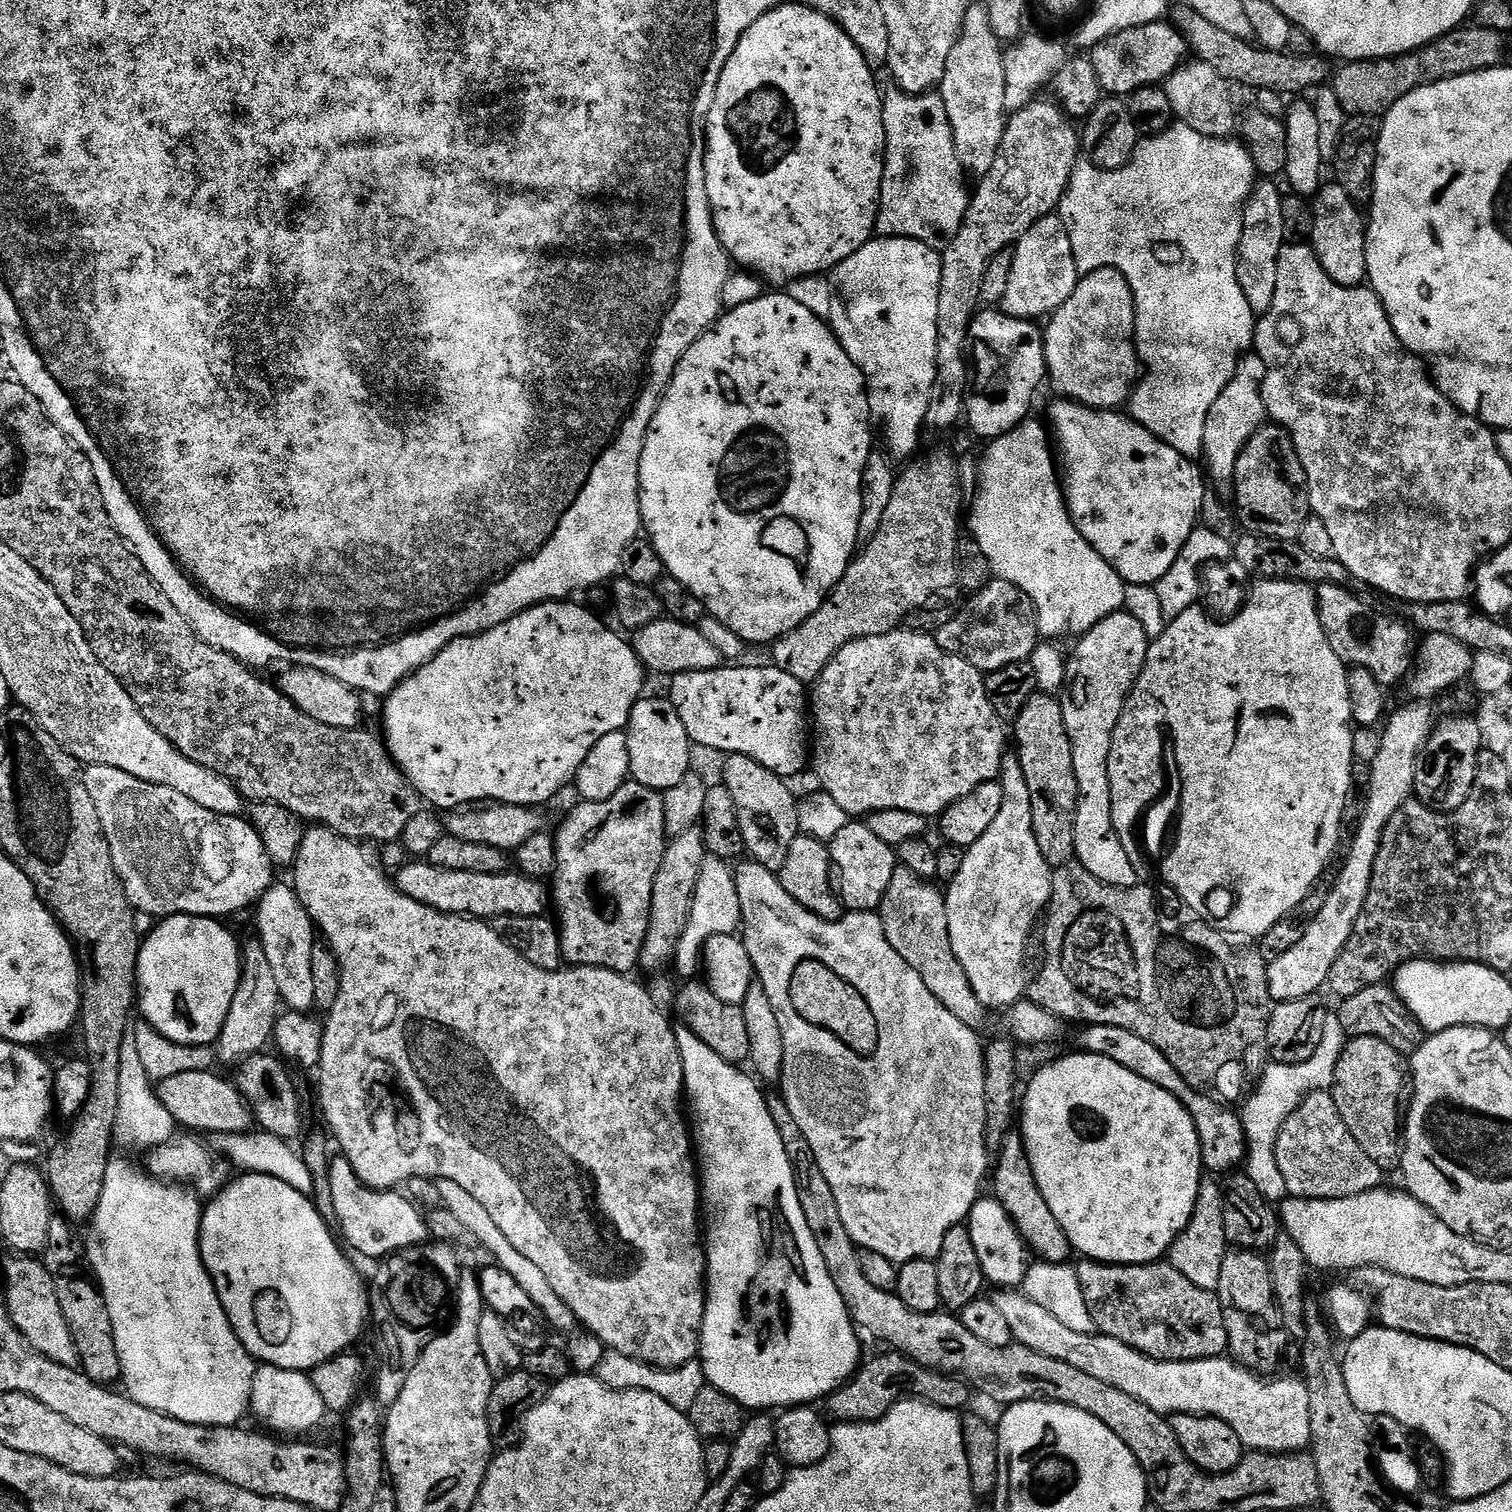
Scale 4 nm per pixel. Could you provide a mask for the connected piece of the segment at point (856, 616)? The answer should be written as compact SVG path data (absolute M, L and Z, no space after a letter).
M932 452L929 456L922 456L923 455L913 459L911 463L905 467L909 468L906 469L904 473L901 471L899 475L897 475L894 494L890 498L890 506L886 506L886 514L882 514L882 526L879 532L877 532L875 538L867 541L867 543L863 545L862 551L853 559L852 563L848 565L846 574L836 583L835 588L828 593L828 599L825 600L824 605L822 605L813 616L806 618L806 622L802 622L799 628L795 628L793 632L787 632L784 637L771 645L770 651L772 651L773 658L776 659L773 660L775 667L781 668L786 674L790 674L794 678L798 678L801 684L805 686L815 685L822 674L822 670L826 670L826 666L836 657L838 650L842 650L842 646L846 646L852 640L861 640L862 638L870 638L878 634L897 631L897 629L903 625L900 623L902 623L911 612L916 612L919 608L926 607L935 596L940 596L943 592L950 591L952 587L954 589L957 587L956 551L962 539L962 533L960 533L960 496L962 497L960 466L957 457L952 457L948 452Z

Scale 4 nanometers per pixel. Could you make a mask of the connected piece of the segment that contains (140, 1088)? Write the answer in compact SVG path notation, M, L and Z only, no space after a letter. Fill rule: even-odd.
M128 1030L122 1038L122 1062L118 1062L118 1118L114 1129L115 1139L132 1148L151 1150L169 1143L177 1132L176 1119L156 1096L154 1081L147 1076L146 1069L138 1058L134 1034Z

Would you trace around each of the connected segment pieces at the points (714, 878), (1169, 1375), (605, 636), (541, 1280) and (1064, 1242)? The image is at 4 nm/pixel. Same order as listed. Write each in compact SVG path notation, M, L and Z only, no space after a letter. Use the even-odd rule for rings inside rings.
M715 858L705 859L702 874L698 878L692 913L676 951L674 968L677 968L684 976L692 976L695 972L699 973L702 968L701 960L705 944L715 936L733 935L741 927L741 924L740 903L738 902L738 890L733 869L725 861Z
M1000 1290L994 1299L1010 1325L1015 1343L1118 1386L1118 1390L1138 1398L1138 1402L1146 1402L1150 1410L1165 1417L1215 1416L1226 1422L1245 1449L1252 1452L1300 1454L1311 1443L1310 1398L1303 1379L1272 1380L1276 1378L1265 1378L1231 1358L1219 1356L1209 1360L1155 1360L1109 1336L1070 1330L1023 1291Z
M549 602L535 604L524 612L510 617L489 632L482 632L478 636L463 636L450 642L428 664L404 680L393 692L388 693L384 704L384 732L383 739L388 745L388 752L392 760L404 771L410 783L416 787L425 801L428 800L433 809L459 810L465 806L475 805L477 802L495 802L497 804L517 804L523 808L536 808L547 800L552 800L564 787L571 785L576 779L576 772L586 762L586 758L594 746L606 734L622 732L627 729L628 720L632 717L632 707L636 701L645 695L644 663L638 658L627 639L619 636L621 633L615 627L607 628L592 612L587 612L576 602Z
M436 1180L438 1186L438 1194L442 1194L442 1205L450 1210L450 1214L454 1214L454 1218L458 1218L458 1222L462 1222L462 1226L466 1226L468 1236L476 1239L490 1255L494 1264L501 1270L510 1274L519 1286L526 1290L526 1294L533 1300L535 1311L549 1325L552 1324L560 1332L575 1333L578 1328L576 1315L570 1310L570 1306L566 1306L566 1302L554 1292L554 1286L550 1286L550 1281L542 1275L542 1270L538 1270L538 1266L534 1266L534 1262L530 1262L530 1258L525 1258L520 1251L514 1250L514 1246L506 1238L506 1234L502 1234L502 1229L494 1223L494 1218L490 1218L486 1206L482 1206L482 1202L478 1202L478 1198L474 1198L474 1194L469 1194L463 1186L458 1186L458 1182L450 1182L449 1180Z
M1009 1134L1004 1137L999 1145L1000 1157L995 1157L994 1171L990 1176L990 1188L994 1191L994 1198L999 1204L1003 1204L1004 1209L1010 1214L1010 1218L1014 1222L1014 1226L1024 1236L1024 1242L1028 1245L1031 1255L1039 1258L1045 1264L1067 1264L1074 1256L1072 1243L1066 1238L1066 1230L1062 1230L1062 1226L1058 1226L1058 1218L1054 1218L1054 1214L1050 1210L1050 1206L1046 1206L1046 1198L1042 1198L1042 1190L1038 1190L1038 1182L1034 1178L1034 1170L1030 1166L1030 1158L1028 1152L1024 1149L1024 1141L1019 1135Z

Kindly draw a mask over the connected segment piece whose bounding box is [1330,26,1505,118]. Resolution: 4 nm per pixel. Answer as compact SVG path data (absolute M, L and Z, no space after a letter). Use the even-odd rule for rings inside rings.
M1461 26L1424 48L1407 52L1405 56L1393 56L1391 60L1358 60L1337 67L1340 69L1337 72L1335 69L1330 87L1334 94L1338 94L1342 110L1352 118L1380 118L1394 106L1394 102L1398 102L1415 88L1462 74L1501 67L1505 37L1489 28L1468 27Z

